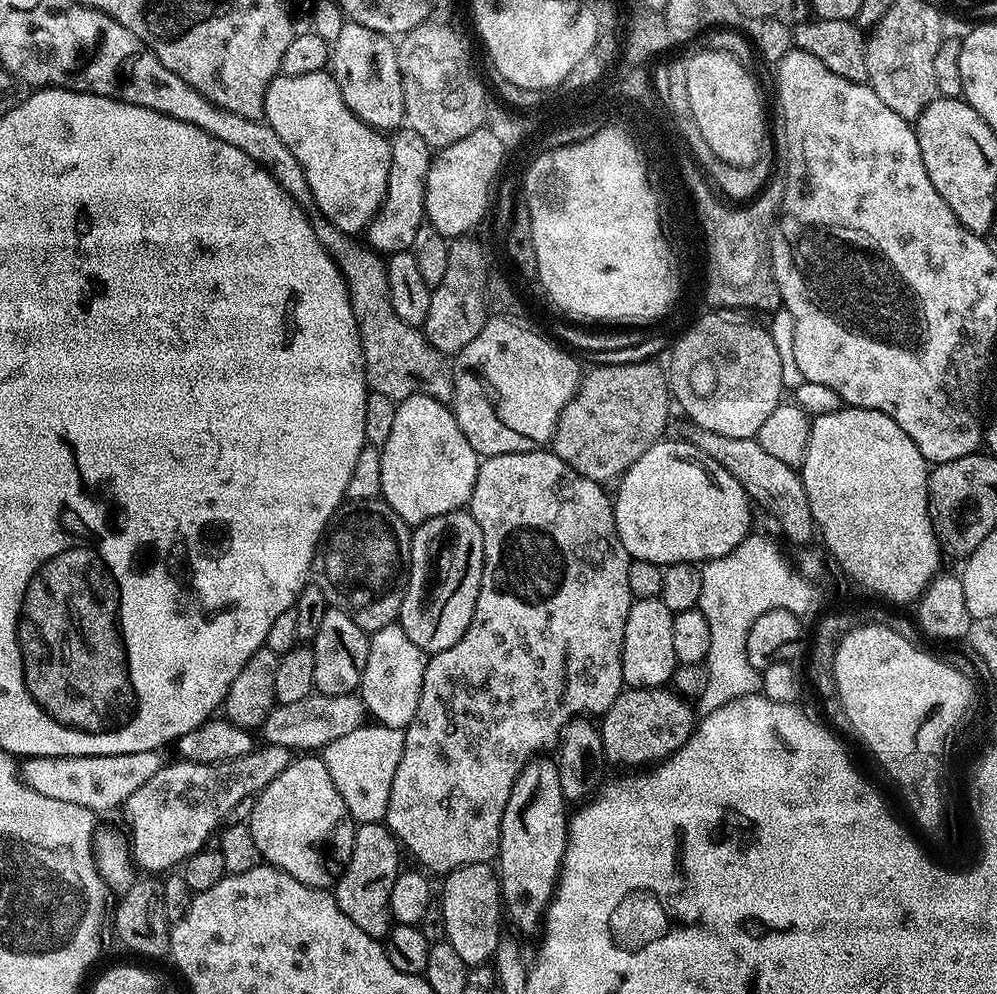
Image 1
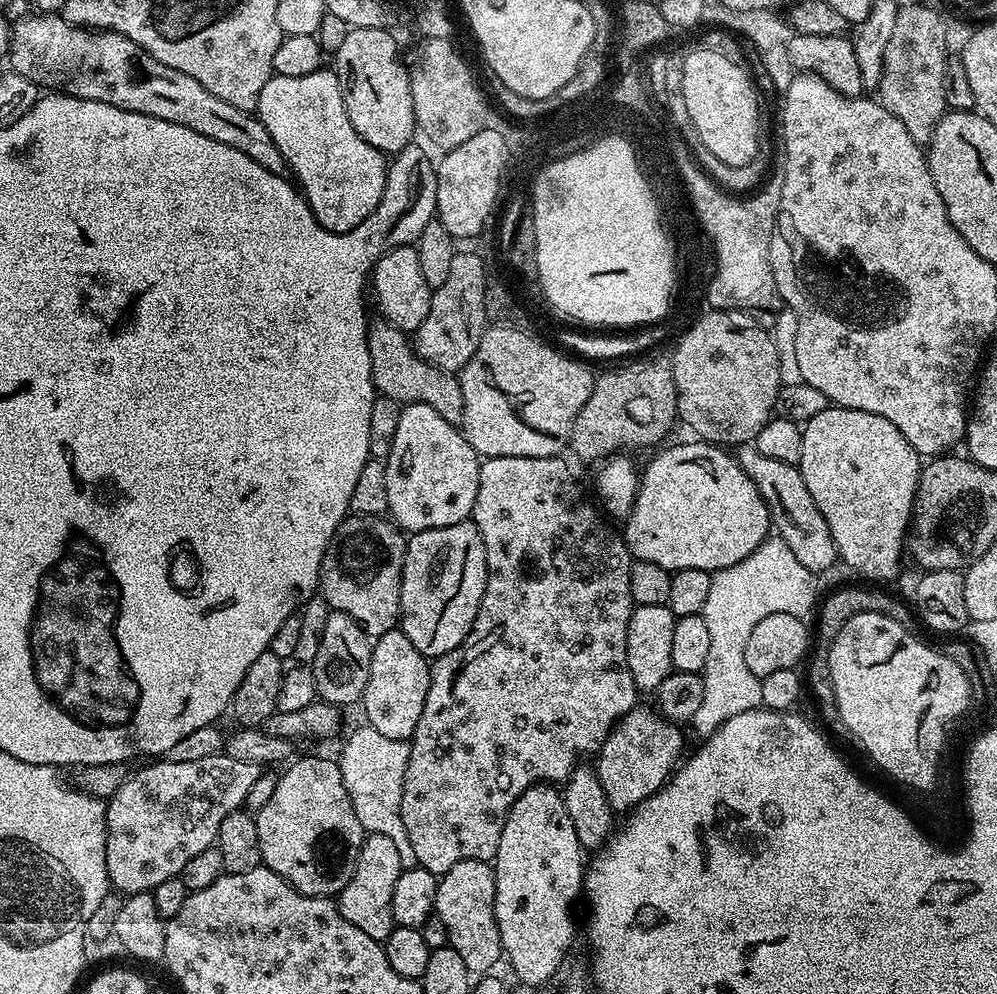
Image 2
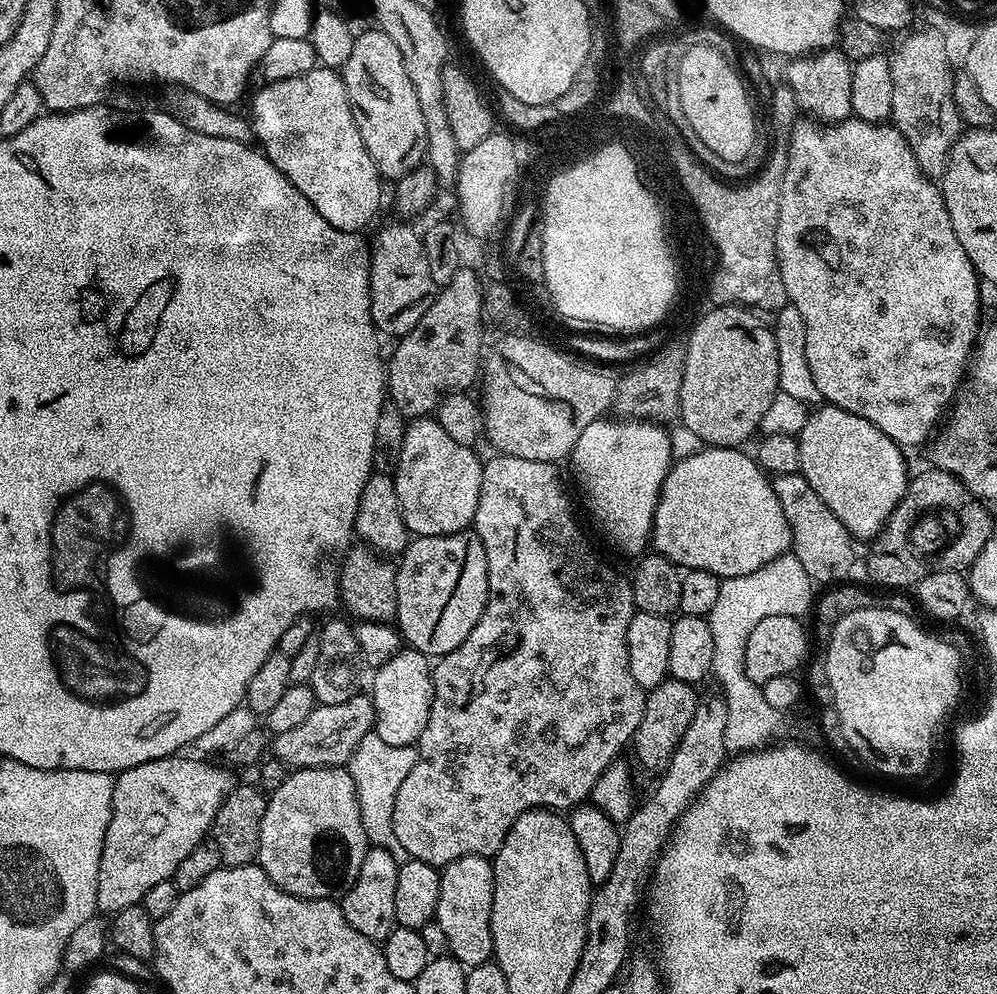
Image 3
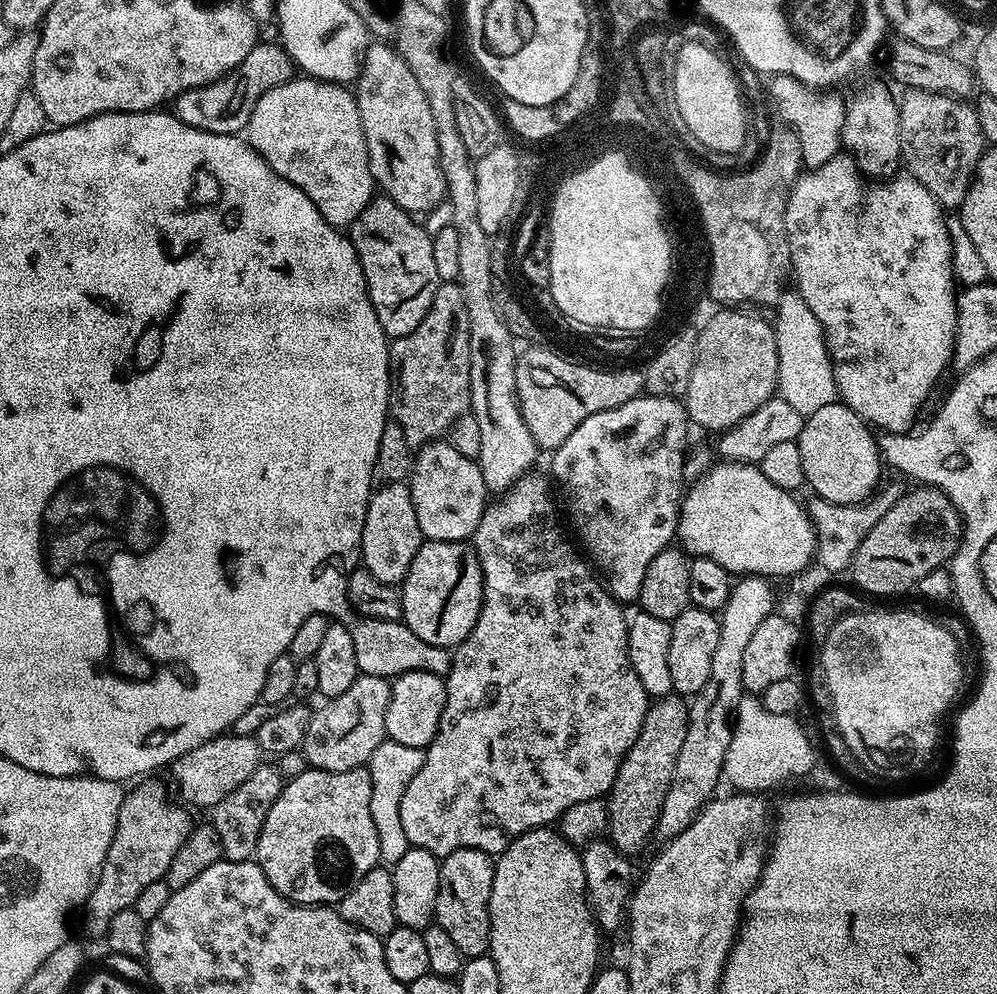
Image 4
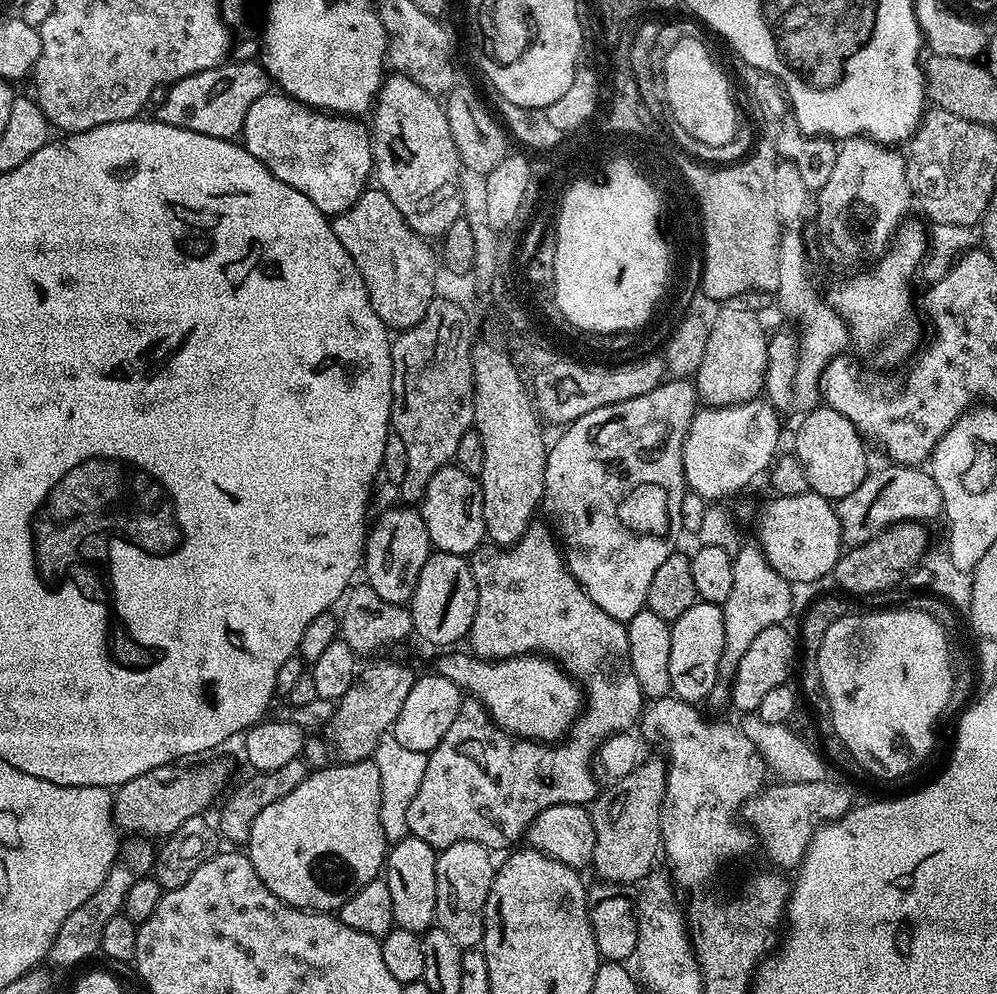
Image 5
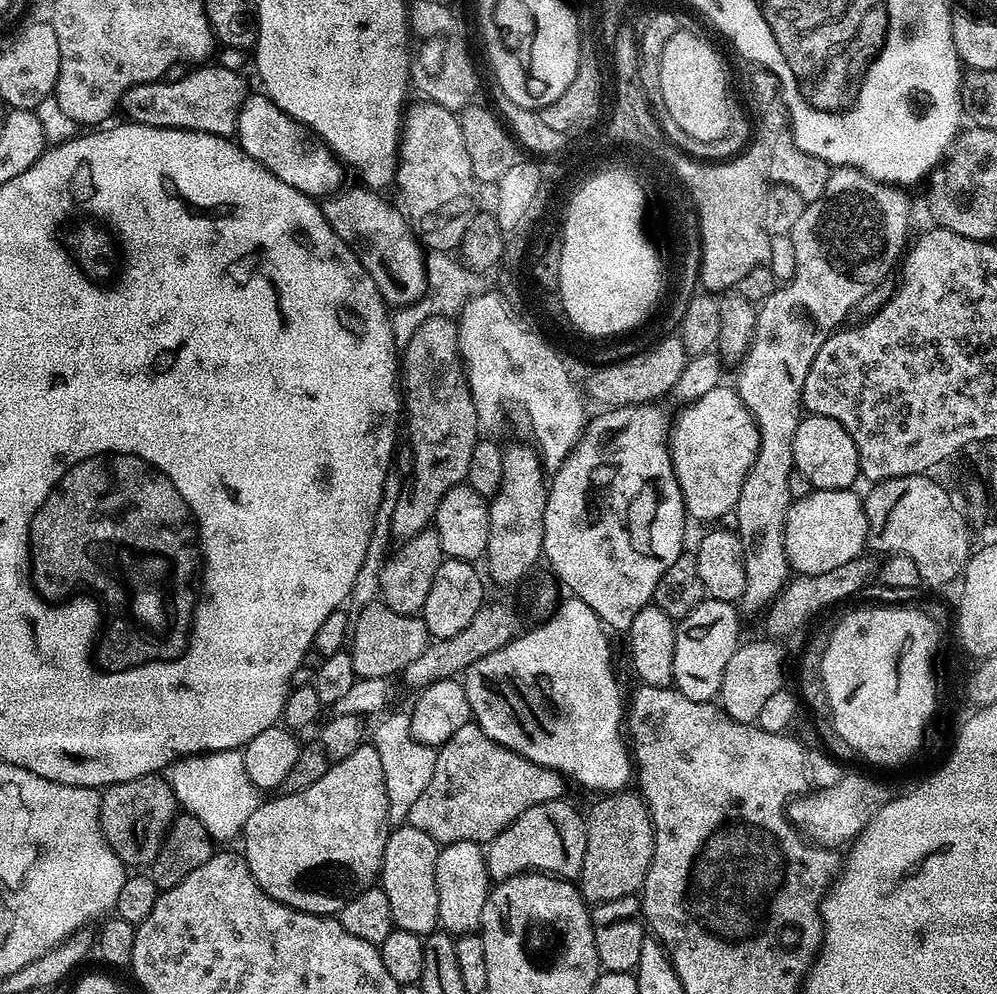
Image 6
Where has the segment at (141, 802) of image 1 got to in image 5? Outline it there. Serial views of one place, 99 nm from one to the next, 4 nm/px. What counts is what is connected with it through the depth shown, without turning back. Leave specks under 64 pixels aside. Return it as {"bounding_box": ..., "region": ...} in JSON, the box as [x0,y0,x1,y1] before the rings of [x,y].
{"bounding_box":[47,838,157,968],"region":[[[128,838],[121,843],[106,882],[102,882],[102,886],[98,886],[98,890],[94,890],[94,894],[90,894],[90,898],[78,906],[78,910],[70,910],[70,914],[66,914],[66,922],[58,930],[52,949],[48,951],[47,963],[57,964],[60,968],[72,968],[100,952],[104,928],[110,923],[110,918],[123,913],[130,886],[134,886],[136,880],[149,875],[156,867],[157,849],[154,844],[152,848],[152,844],[153,841],[148,838]]]}

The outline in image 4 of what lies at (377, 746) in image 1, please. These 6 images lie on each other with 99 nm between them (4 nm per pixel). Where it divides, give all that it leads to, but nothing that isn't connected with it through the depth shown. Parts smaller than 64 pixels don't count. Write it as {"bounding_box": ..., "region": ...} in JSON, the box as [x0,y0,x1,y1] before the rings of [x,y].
{"bounding_box":[366,738,424,866],"region":[[[385,738],[378,750],[366,765],[370,774],[372,789],[370,790],[370,818],[374,818],[374,830],[378,830],[378,846],[380,858],[385,865],[391,866],[406,854],[410,847],[406,838],[406,830],[402,830],[402,794],[406,794],[406,786],[410,786],[410,778],[422,770],[424,749],[414,746],[402,746],[402,742],[394,742]]]}

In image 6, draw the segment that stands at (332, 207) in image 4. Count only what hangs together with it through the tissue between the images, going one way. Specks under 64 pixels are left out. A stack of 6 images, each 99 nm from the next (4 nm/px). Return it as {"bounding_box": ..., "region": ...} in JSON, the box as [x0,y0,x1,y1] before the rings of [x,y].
{"bounding_box":[235,94,345,198],"region":[[[263,94],[249,95],[245,99],[238,114],[235,139],[250,159],[282,178],[286,186],[294,186],[294,190],[313,198],[327,198],[341,191],[345,169],[332,151]]]}

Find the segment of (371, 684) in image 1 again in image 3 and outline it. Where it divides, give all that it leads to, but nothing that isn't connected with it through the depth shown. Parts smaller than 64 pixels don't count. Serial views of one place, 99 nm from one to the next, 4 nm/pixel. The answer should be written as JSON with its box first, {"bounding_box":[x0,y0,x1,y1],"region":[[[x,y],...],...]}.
{"bounding_box":[370,646,432,746],"region":[[[404,646],[375,669],[370,695],[376,711],[374,734],[390,746],[413,746],[430,718],[432,705],[432,669],[429,657]]]}

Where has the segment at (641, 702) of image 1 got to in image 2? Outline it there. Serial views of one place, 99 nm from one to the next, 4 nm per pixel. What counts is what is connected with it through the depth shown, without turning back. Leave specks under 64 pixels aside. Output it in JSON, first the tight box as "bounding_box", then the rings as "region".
{"bounding_box":[594,706,684,813],"region":[[[652,706],[649,708],[634,707],[612,725],[610,734],[604,739],[595,757],[594,767],[598,774],[598,782],[602,782],[602,790],[606,794],[608,805],[611,806],[613,813],[627,813],[646,798],[653,796],[663,784],[668,783],[669,776],[682,760],[680,751],[684,748],[684,736],[680,733],[680,728],[679,723],[668,720]]]}

